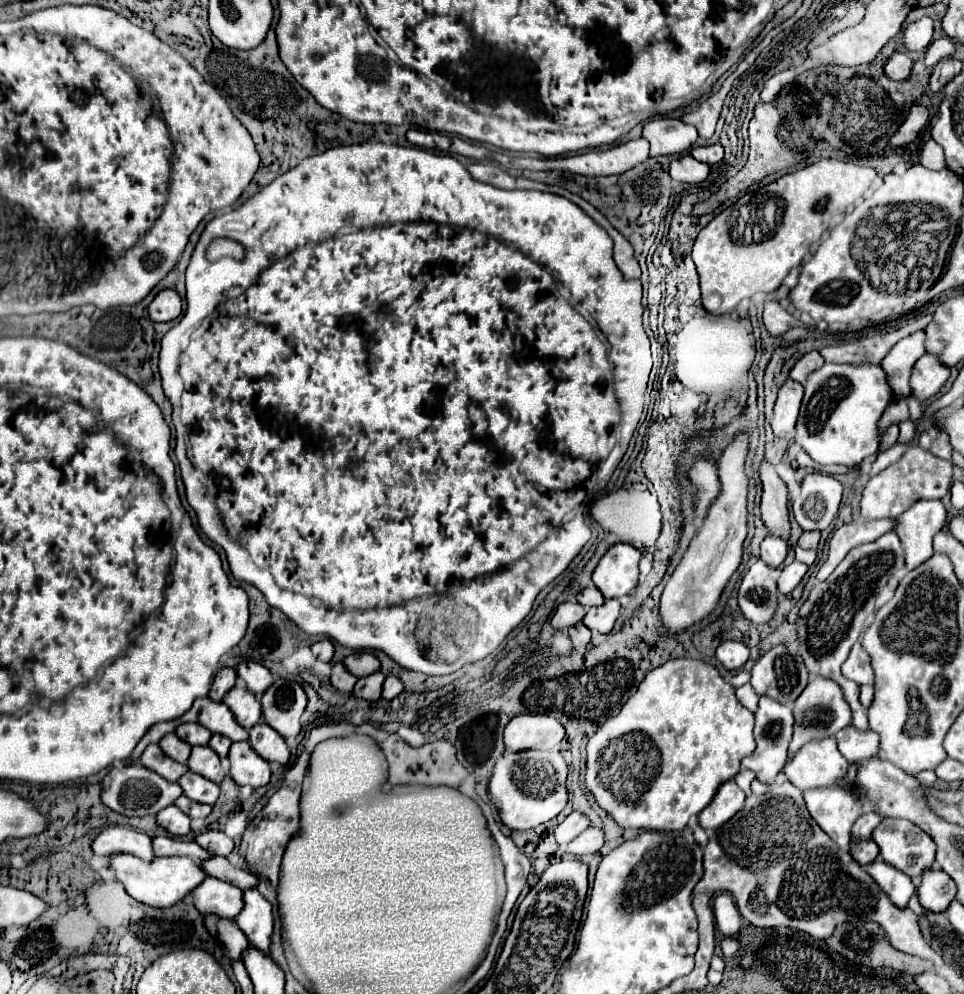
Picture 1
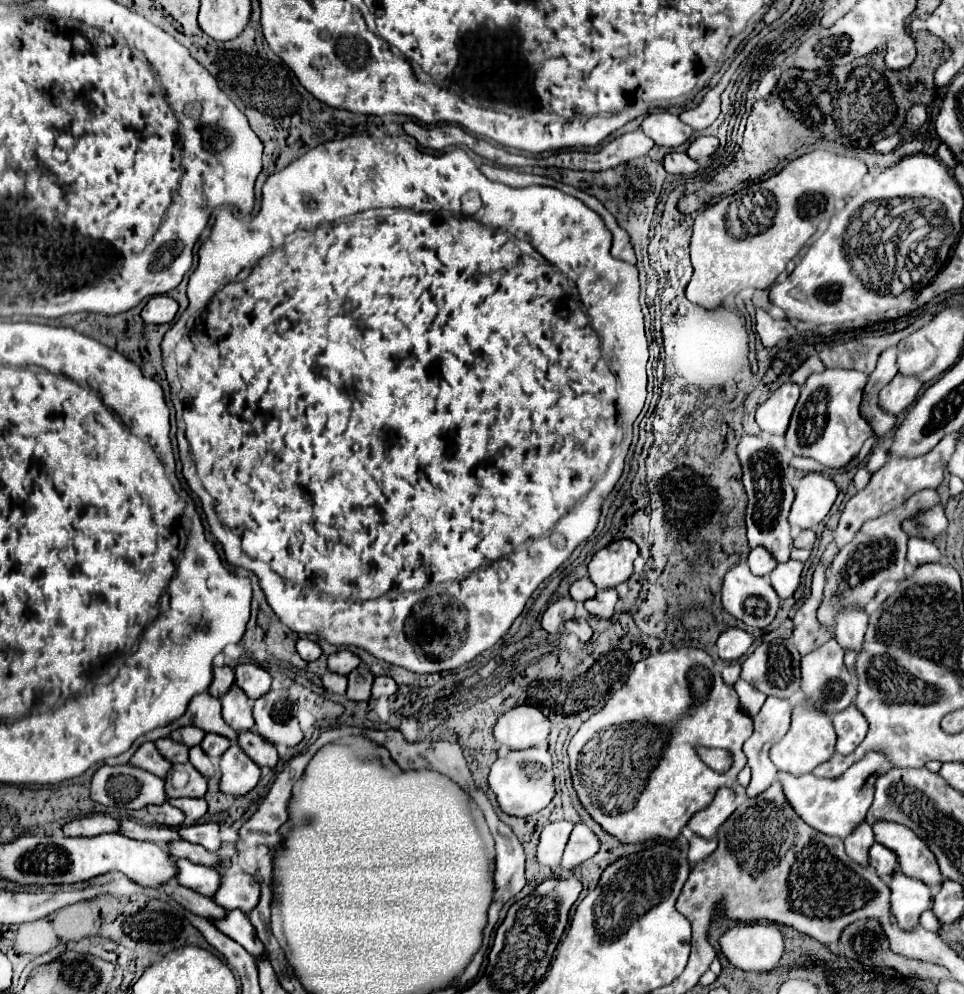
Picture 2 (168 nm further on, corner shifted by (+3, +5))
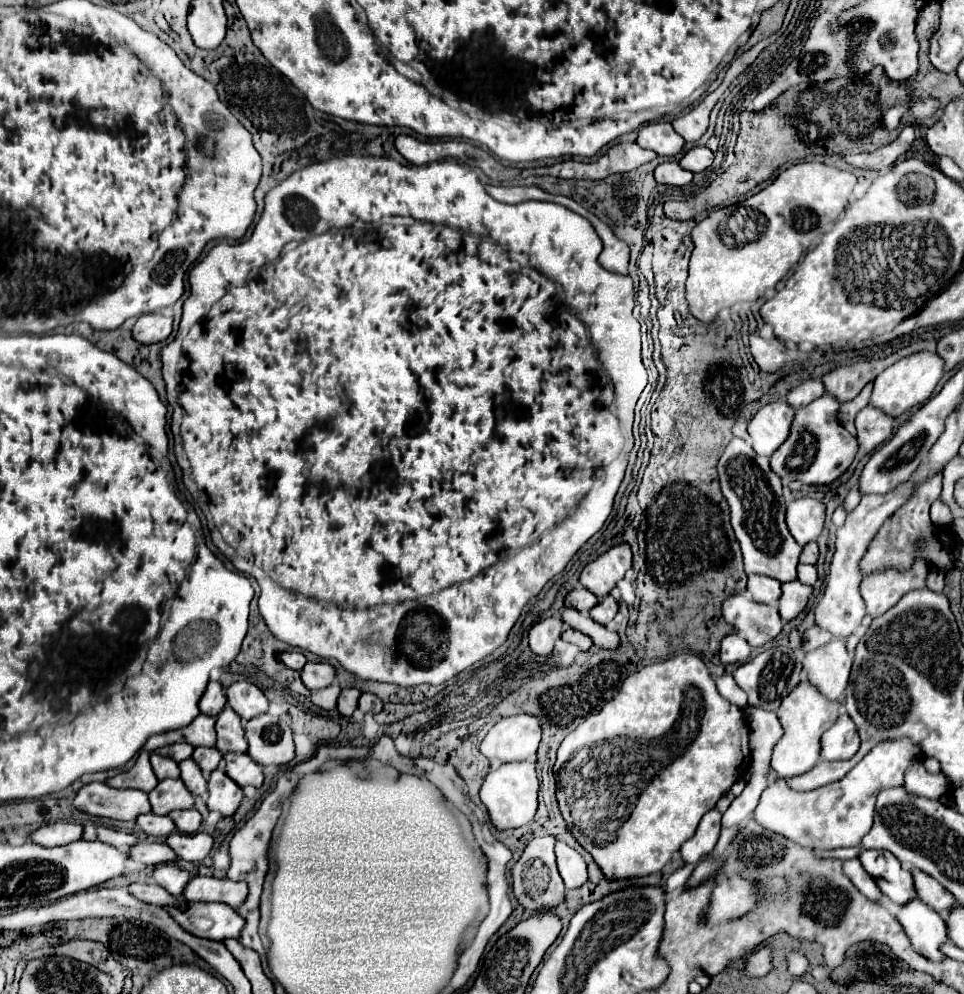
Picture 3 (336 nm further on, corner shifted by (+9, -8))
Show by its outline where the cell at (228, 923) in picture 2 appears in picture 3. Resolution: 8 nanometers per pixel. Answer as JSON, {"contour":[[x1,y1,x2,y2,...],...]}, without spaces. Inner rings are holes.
{"contour":[[188,903,188,905,190,909,186,909,186,913,178,913,178,909,168,909,170,915,178,921,178,925,188,933,212,941,240,939,246,921,228,905,222,903]]}

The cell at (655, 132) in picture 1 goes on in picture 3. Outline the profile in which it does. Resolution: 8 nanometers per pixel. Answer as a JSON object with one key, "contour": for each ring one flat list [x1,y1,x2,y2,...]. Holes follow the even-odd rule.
{"contour":[[648,123,638,131,636,143,642,149,652,149,662,157,672,157,682,151,684,139,674,131,670,123]]}

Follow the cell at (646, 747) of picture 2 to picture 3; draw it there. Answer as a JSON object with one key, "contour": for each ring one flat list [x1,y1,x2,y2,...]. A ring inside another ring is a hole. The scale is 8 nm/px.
{"contour":[[680,653,666,661,648,665,622,683,620,691,614,695,612,701,608,701,602,711,587,715,584,723,574,729,560,745,558,759,554,765,554,777,556,777,556,797,560,803,560,811,568,823,568,829,576,837,576,841,594,857,594,861,600,865,604,875,608,879,626,879,626,877,644,877,650,873,658,873,680,849,684,841,688,841,700,823,700,819,716,805,716,801,740,779,740,775,748,769,750,763,750,751,748,751,748,723,744,717,744,711,740,711,736,705,730,705,724,697,716,693,716,685,704,665,704,661,694,653]]}

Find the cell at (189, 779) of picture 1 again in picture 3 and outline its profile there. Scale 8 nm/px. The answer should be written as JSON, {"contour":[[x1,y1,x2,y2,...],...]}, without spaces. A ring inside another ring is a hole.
{"contour":[[164,779,148,793,152,813,168,815,174,809,190,809,194,807,194,795,186,789,180,779]]}

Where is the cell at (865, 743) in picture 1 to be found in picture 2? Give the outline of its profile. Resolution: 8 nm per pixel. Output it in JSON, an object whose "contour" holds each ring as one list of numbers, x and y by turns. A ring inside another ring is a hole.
{"contour":[[850,704,848,708,844,708,844,712,836,712,834,730,838,736,836,752,850,754,866,738,868,722,866,722,864,714,854,704]]}

